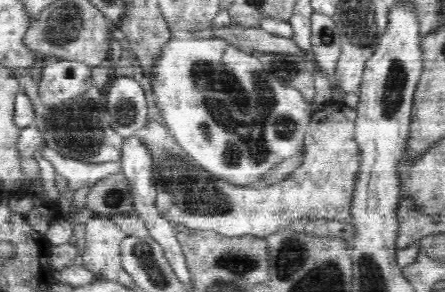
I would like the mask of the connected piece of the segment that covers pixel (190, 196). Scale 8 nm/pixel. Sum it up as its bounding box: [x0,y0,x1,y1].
[136,102,358,239]

